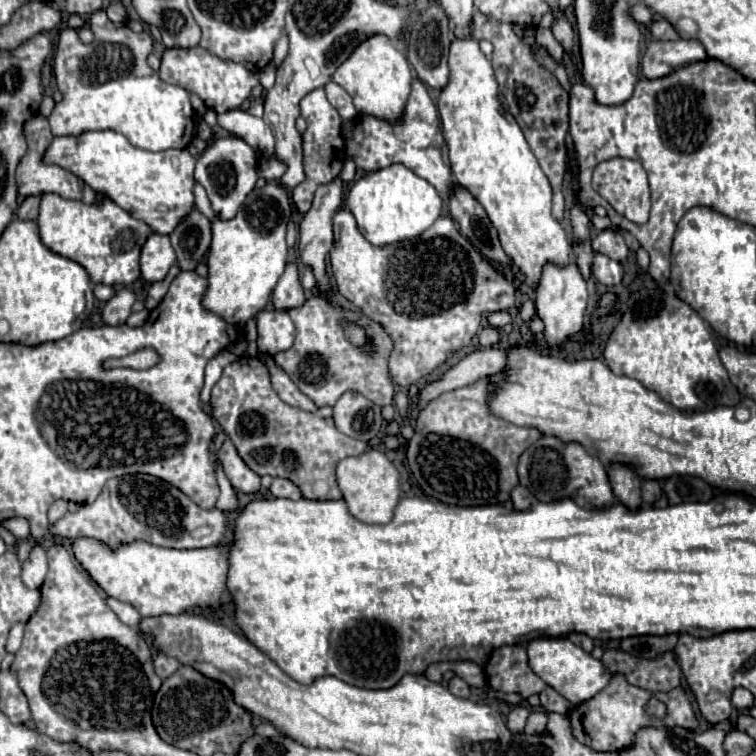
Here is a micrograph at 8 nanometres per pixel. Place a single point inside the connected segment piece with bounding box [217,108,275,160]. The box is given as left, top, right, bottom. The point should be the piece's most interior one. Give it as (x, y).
(252, 129)

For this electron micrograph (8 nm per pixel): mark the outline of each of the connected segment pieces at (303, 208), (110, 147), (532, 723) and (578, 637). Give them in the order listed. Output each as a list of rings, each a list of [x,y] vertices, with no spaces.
[[[317,88],[309,92],[301,100],[301,116],[307,120],[307,130],[303,134],[303,164],[305,164],[305,178],[307,186],[299,184],[293,188],[293,202],[295,208],[305,214],[313,202],[315,188],[319,184],[331,182],[333,178],[339,176],[343,162],[345,162],[345,142],[341,136],[341,116],[327,99],[324,88]]]
[[[103,130],[55,138],[45,152],[45,160],[71,170],[95,192],[103,192],[133,218],[147,222],[151,230],[159,234],[171,234],[195,208],[195,156],[189,154],[189,150],[149,152],[131,146],[119,132]]]
[[[531,712],[525,734],[543,734],[547,728],[547,712]]]
[[[573,632],[573,634],[569,634],[567,636],[575,646],[581,646],[583,650],[593,650],[593,640],[587,636],[587,634],[577,634],[577,632]]]

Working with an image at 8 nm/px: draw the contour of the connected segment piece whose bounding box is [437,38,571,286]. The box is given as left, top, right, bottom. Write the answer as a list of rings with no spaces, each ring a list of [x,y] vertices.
[[[455,38],[449,48],[449,82],[441,90],[437,100],[437,110],[443,124],[445,142],[451,144],[451,172],[457,184],[465,186],[487,210],[493,226],[499,232],[501,246],[505,254],[513,260],[513,264],[525,276],[529,286],[537,286],[537,278],[541,276],[545,262],[557,262],[557,266],[565,266],[571,258],[571,244],[567,242],[565,230],[551,216],[551,186],[539,168],[537,158],[533,156],[517,120],[507,114],[499,100],[499,86],[491,68],[489,58],[479,50],[479,42],[473,38]]]

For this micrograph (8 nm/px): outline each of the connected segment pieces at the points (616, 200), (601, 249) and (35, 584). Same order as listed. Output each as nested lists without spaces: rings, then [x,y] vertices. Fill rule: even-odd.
[[[613,158],[607,162],[601,162],[595,172],[593,172],[593,188],[625,218],[631,222],[643,224],[649,218],[651,210],[651,200],[649,200],[649,184],[647,184],[647,174],[643,166],[637,160],[627,160],[627,158]]]
[[[603,230],[599,232],[595,238],[593,238],[593,250],[599,252],[599,254],[605,254],[621,264],[627,262],[627,254],[629,254],[629,248],[625,244],[625,240],[613,232],[613,230]]]
[[[33,546],[29,558],[23,562],[23,582],[29,588],[39,588],[47,574],[47,556],[41,546]]]

